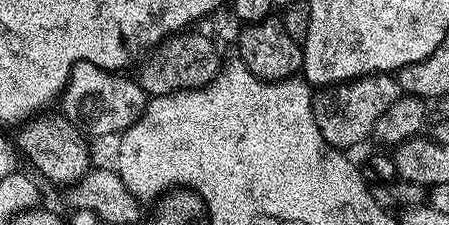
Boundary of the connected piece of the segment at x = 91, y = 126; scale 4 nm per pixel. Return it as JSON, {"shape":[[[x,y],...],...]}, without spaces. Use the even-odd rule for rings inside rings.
{"shape":[[[80,61],[71,71],[65,90],[61,92],[60,112],[90,138],[112,138],[124,133],[127,127],[141,120],[147,104],[147,95],[141,84],[132,76],[125,76],[129,75],[118,75],[116,72],[95,67],[95,63]]]}

